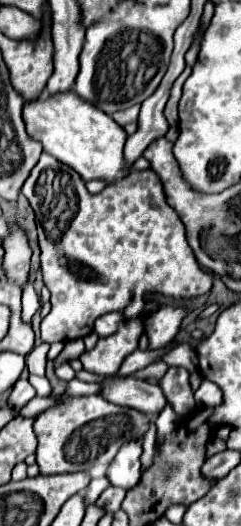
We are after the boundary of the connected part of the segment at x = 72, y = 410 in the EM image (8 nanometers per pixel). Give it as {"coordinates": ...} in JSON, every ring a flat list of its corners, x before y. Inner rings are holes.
{"coordinates":[[60,395,60,399,64,401,62,405,44,411,34,421,34,431,38,437,36,463,42,475,106,467,126,439,144,433,148,427,148,415,134,409,114,407,112,403,106,403,106,399,98,399,98,395]]}

